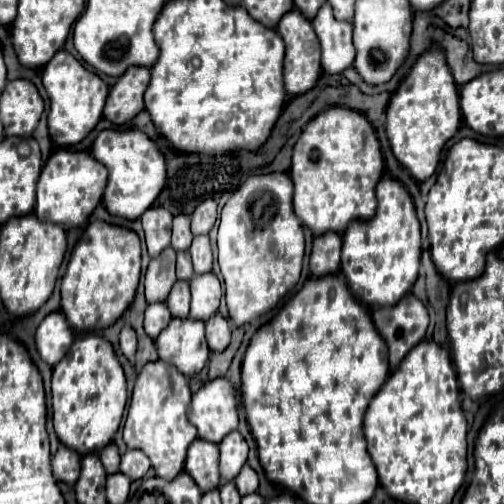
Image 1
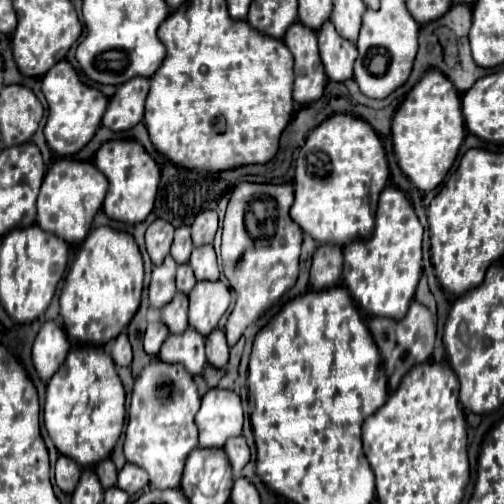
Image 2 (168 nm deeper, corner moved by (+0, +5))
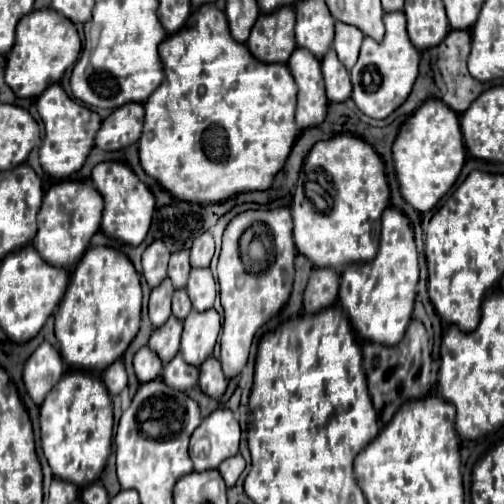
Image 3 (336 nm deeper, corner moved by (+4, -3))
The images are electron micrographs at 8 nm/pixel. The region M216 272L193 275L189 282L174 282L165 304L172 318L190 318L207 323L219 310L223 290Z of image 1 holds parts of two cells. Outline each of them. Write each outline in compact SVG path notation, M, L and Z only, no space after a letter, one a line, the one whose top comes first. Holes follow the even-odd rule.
M216 272L193 275L189 281L191 303L189 318L207 323L219 310L223 290Z
M177 280L174 282L170 295L166 298L165 304L170 310L172 318L189 318L191 303L191 291L189 282Z

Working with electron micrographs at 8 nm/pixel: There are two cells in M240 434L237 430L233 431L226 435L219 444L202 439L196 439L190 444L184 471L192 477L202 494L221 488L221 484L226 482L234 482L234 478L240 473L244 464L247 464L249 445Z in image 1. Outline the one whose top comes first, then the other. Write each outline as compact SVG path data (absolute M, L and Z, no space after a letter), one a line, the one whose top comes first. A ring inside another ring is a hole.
M237 430L229 433L218 444L221 484L234 482L244 464L247 464L249 445Z
M196 439L187 451L184 471L203 493L221 488L218 444Z

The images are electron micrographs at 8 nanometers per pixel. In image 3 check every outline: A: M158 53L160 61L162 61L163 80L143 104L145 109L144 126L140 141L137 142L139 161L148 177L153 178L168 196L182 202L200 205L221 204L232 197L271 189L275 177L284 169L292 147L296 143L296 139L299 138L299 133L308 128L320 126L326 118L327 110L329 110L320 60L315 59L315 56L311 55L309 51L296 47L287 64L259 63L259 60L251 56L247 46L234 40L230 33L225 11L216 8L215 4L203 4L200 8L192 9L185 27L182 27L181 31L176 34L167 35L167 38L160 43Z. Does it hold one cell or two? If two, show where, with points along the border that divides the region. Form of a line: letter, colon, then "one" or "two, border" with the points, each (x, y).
A: two, border (287, 64), (287, 68), (297, 88), (294, 121), (300, 131)

